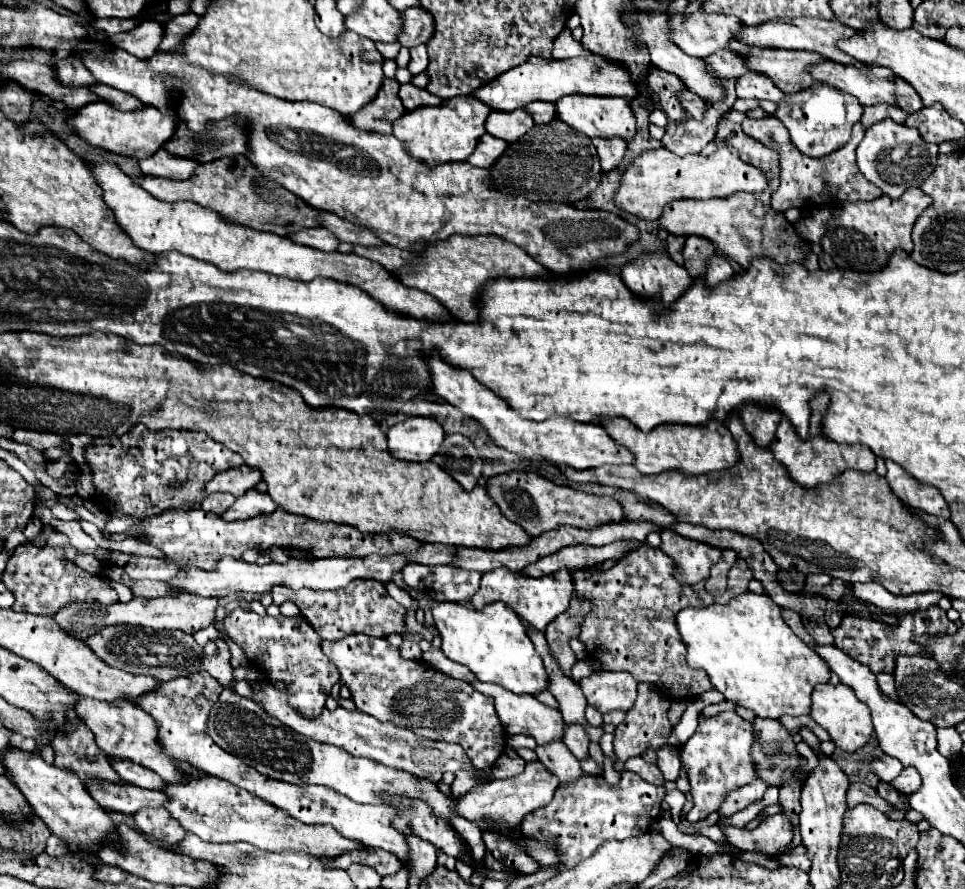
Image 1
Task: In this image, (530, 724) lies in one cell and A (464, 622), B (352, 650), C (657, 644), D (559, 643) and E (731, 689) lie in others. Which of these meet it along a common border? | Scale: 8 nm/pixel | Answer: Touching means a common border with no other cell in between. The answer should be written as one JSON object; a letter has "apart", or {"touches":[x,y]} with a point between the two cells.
{"A":{"touches":[505,688]},"B":{"touches":[493,706]},"C":"apart","D":"apart","E":"apart"}

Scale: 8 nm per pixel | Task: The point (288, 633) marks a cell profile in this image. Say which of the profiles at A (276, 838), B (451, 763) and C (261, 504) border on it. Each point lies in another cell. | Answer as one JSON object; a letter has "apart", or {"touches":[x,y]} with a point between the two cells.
{"A":"apart","B":{"touches":[289,702]},"C":"apart"}

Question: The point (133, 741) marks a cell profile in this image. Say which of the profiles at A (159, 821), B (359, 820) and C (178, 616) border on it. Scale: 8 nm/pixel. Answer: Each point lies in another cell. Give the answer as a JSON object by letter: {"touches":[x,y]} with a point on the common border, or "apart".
{"A":"apart","B":{"touches":[157,731]},"C":"apart"}

